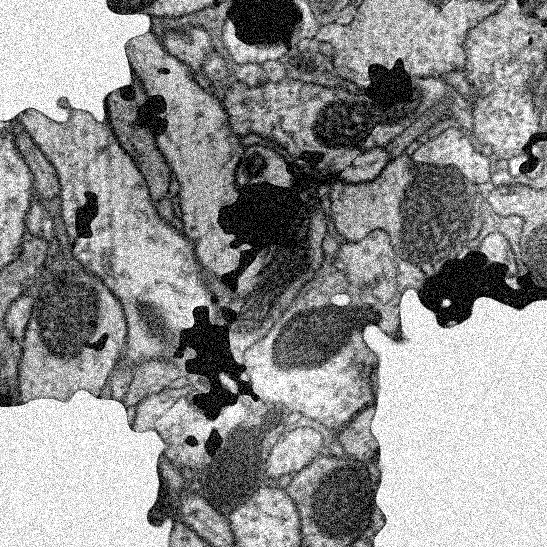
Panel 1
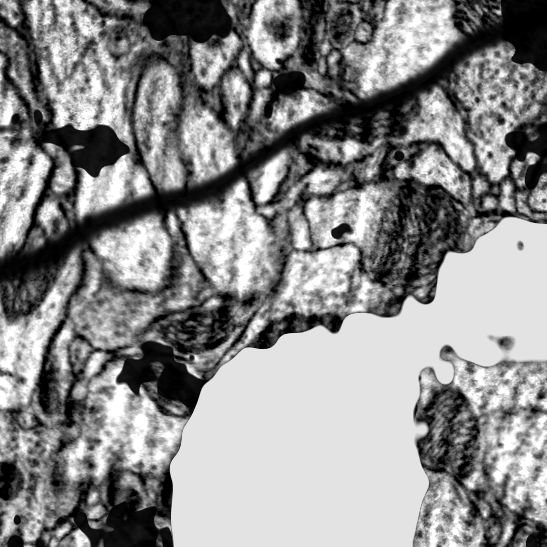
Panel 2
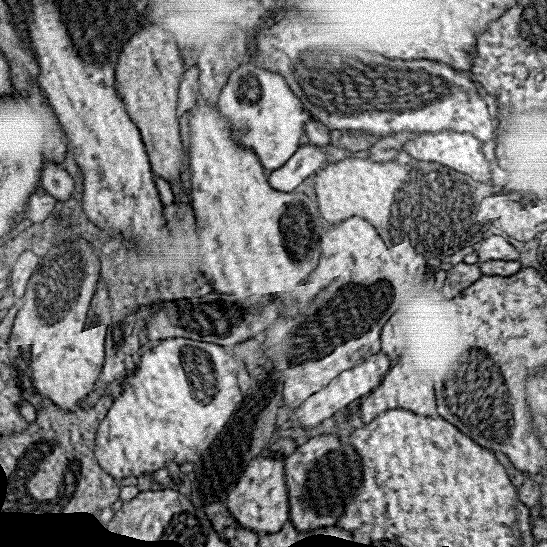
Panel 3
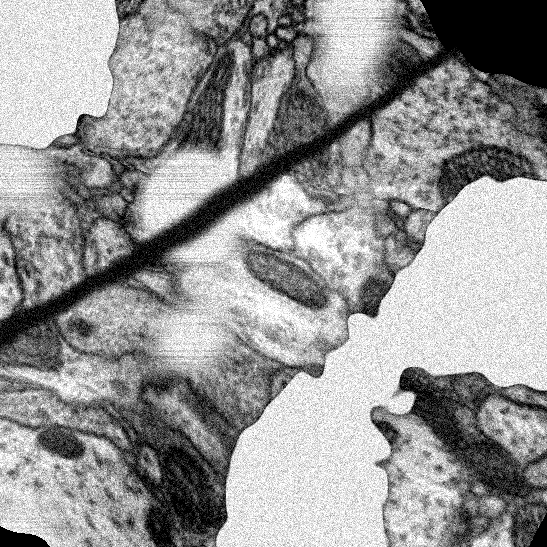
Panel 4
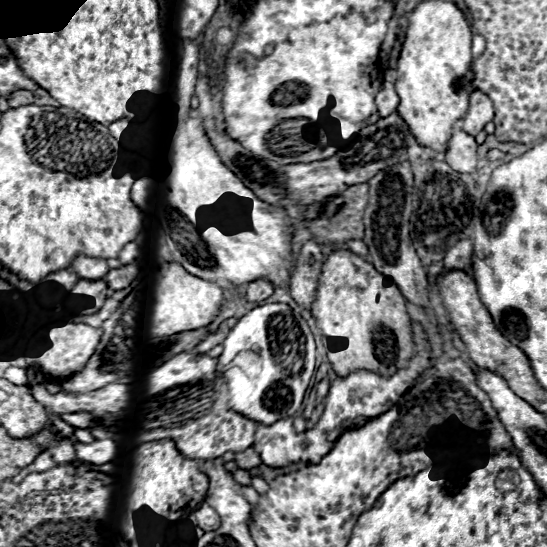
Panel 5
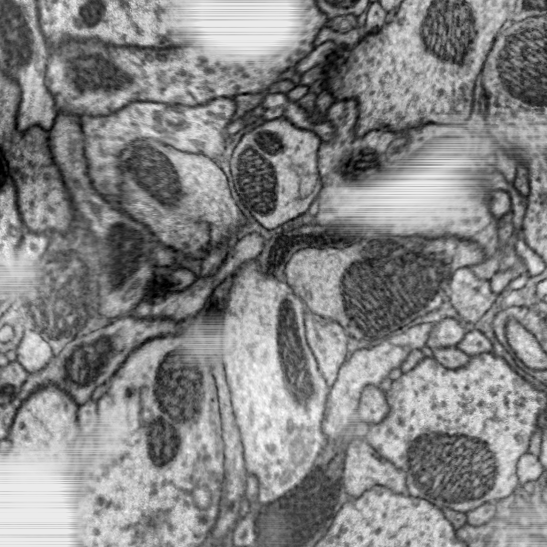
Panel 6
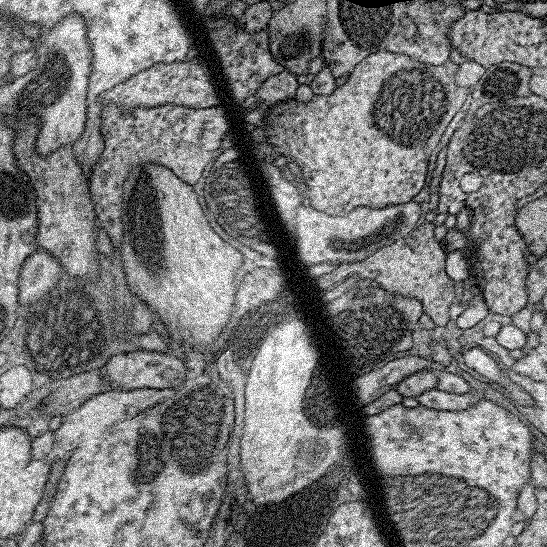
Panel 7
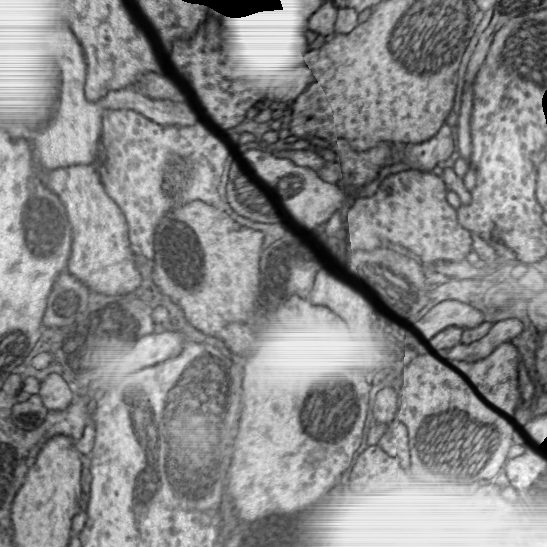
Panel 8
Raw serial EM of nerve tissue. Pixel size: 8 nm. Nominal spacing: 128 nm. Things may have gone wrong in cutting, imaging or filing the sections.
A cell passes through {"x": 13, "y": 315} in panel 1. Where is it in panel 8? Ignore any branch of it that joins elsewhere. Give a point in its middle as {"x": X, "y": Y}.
{"x": 57, "y": 395}

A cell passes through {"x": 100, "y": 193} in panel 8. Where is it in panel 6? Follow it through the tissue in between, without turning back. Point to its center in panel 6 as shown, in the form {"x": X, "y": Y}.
{"x": 44, "y": 205}

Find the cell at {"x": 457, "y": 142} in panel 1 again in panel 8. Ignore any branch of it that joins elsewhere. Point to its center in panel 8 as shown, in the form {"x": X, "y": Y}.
{"x": 413, "y": 209}

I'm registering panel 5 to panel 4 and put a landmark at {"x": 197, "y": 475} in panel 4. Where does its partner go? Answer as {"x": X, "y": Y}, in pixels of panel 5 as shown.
{"x": 427, "y": 222}

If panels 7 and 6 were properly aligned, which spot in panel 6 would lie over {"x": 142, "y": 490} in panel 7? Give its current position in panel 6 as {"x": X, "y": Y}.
{"x": 153, "y": 482}

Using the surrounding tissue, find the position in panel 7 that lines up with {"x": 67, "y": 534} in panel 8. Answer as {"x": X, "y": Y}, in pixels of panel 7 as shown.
{"x": 25, "y": 526}

